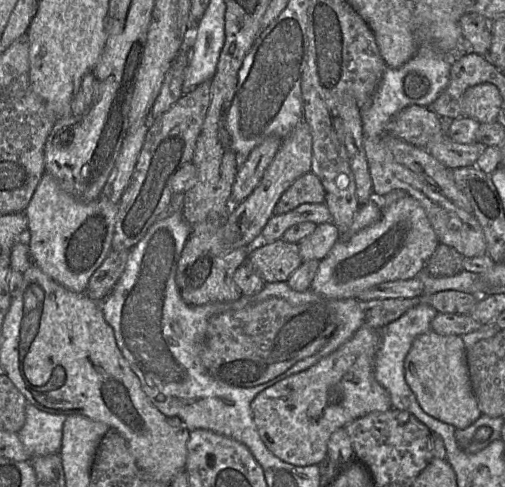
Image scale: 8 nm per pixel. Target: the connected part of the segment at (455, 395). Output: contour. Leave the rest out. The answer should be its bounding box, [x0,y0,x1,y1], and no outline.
[404,331,481,429]

